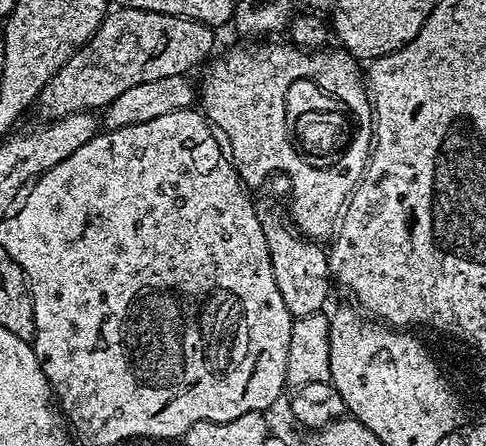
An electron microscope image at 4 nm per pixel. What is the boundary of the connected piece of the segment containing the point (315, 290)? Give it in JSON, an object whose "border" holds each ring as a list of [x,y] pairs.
{"border":[[[258,197],[255,205],[263,224],[263,236],[267,236],[267,248],[271,252],[271,272],[275,272],[275,284],[279,284],[279,296],[283,296],[283,304],[287,304],[287,312],[291,312],[294,318],[322,313],[326,309],[325,301],[329,298],[331,287],[326,247],[306,238],[290,225],[291,215],[284,201]]]}

